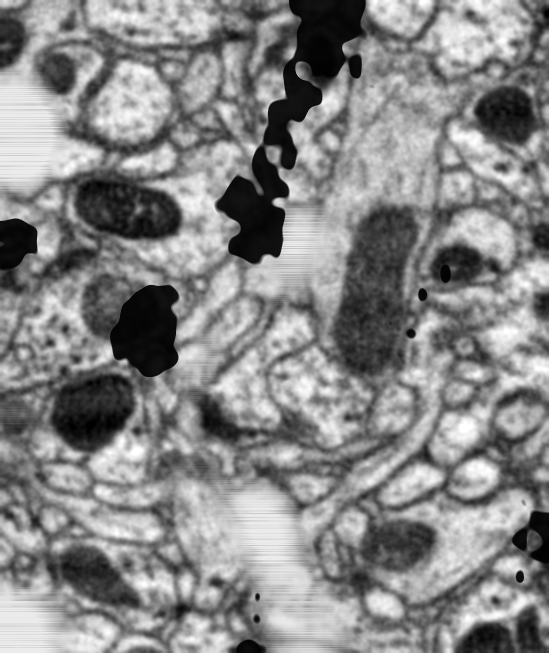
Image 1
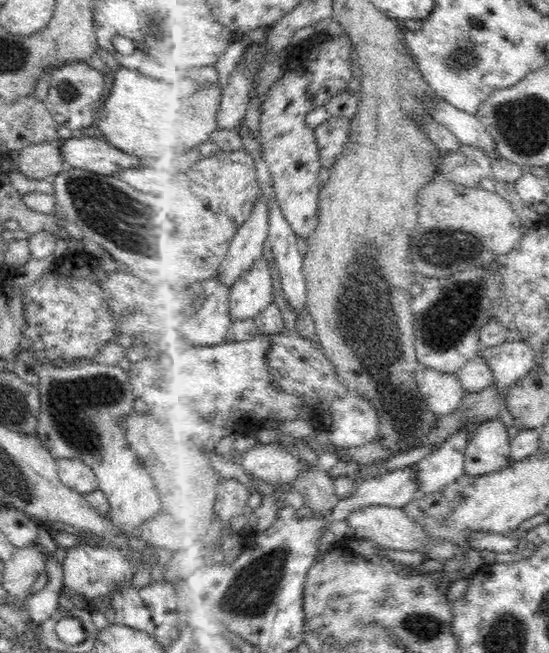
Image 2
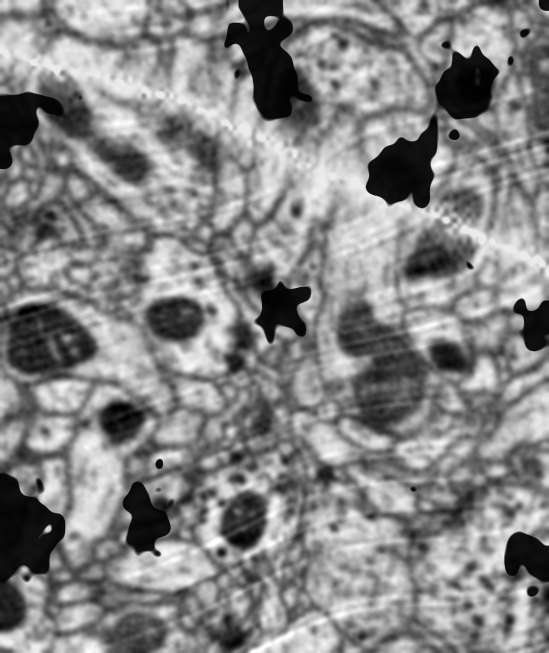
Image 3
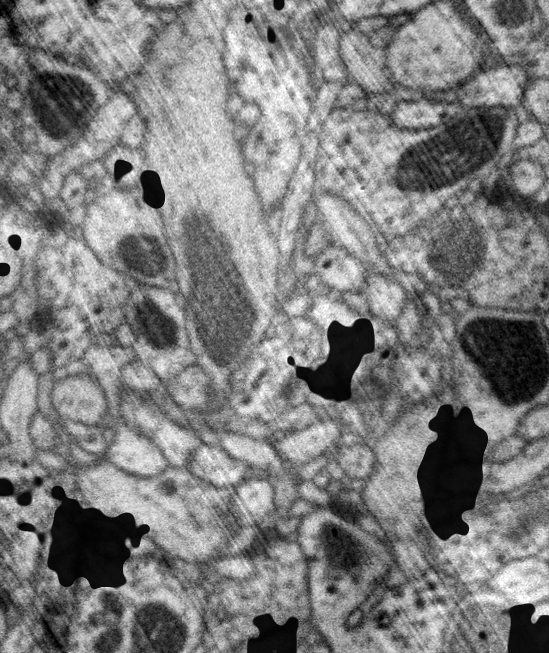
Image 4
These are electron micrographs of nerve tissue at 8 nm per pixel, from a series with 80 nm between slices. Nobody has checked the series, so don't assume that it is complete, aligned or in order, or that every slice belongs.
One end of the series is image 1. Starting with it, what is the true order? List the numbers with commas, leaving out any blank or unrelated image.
1, 4, 2, 3

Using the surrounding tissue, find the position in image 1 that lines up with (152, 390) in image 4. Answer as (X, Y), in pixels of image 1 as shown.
(451, 405)

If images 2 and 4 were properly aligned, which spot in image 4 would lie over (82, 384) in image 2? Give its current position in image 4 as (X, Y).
(504, 328)

